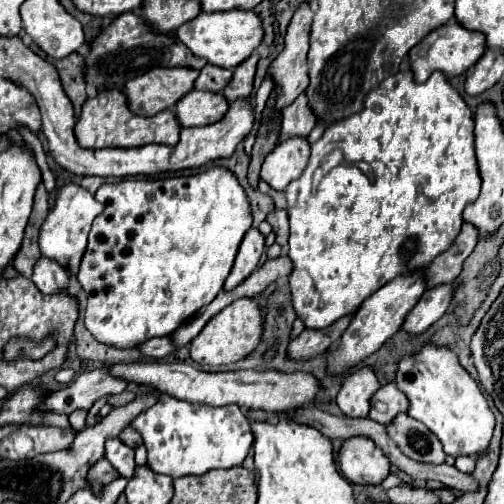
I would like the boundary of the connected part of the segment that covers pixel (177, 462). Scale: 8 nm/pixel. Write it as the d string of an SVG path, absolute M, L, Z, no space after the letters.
M160 394L152 408L140 412L132 420L132 426L144 438L150 468L156 474L166 474L172 478L188 474L200 476L214 468L238 466L244 462L254 440L250 424L238 406L202 406L172 398L168 394Z

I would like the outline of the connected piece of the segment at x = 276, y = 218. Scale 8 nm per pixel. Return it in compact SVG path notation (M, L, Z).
M272 210L266 218L266 222L272 226L276 234L276 242L286 248L288 246L288 212L286 210Z

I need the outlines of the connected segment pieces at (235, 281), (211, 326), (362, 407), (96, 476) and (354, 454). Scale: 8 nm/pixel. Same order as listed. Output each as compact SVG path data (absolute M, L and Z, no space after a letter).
M256 228L248 230L248 234L244 236L244 242L240 244L234 268L224 282L224 290L234 290L238 284L242 284L258 266L262 252L264 252L264 236Z
M240 298L240 300L234 300L230 306L226 306L222 312L218 312L202 328L202 332L190 344L190 356L194 362L208 364L208 366L232 364L232 362L246 358L258 346L260 338L262 338L260 308L252 298Z
M360 368L344 378L344 384L338 392L338 406L348 418L368 418L370 398L380 388L372 368Z
M100 458L88 472L88 482L114 482L120 474L116 472L116 468L106 460L106 458Z
M348 438L340 450L340 470L354 484L380 486L390 474L390 462L370 438Z

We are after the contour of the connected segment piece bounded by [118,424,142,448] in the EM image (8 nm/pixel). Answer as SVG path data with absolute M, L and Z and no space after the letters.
M130 424L122 430L118 438L120 438L126 446L130 446L130 448L136 448L136 446L140 446L140 444L142 444L140 434L136 434L136 430L134 430Z

